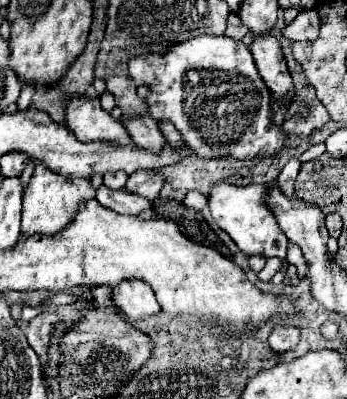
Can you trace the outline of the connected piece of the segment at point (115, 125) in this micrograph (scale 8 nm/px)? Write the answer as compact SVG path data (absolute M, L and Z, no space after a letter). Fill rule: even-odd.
M71 97L67 109L67 127L83 143L105 141L111 145L133 145L133 139L127 129L121 125L121 121L113 119L107 111L101 109L97 97Z

